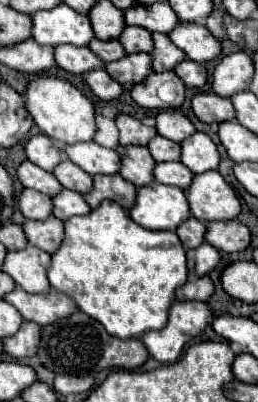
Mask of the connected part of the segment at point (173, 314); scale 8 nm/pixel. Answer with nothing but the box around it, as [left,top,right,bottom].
[142,302,214,364]

